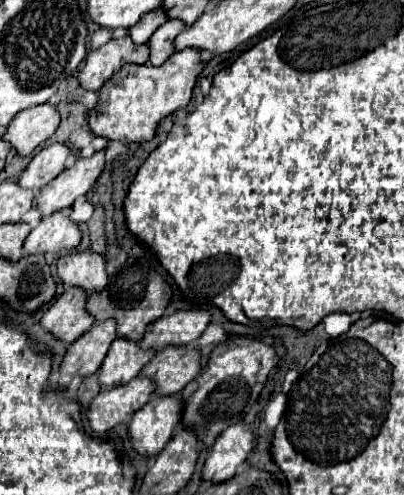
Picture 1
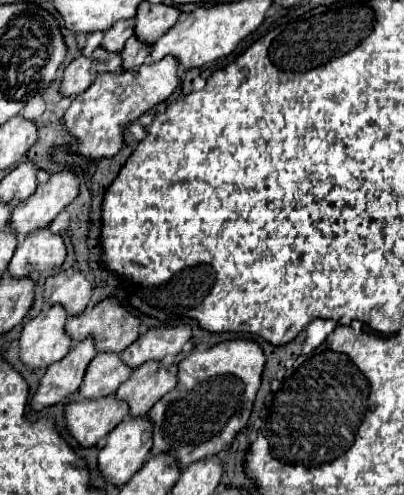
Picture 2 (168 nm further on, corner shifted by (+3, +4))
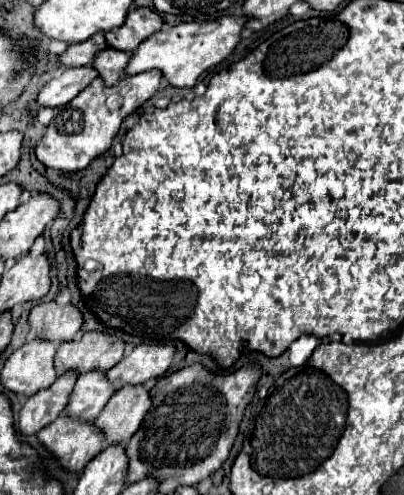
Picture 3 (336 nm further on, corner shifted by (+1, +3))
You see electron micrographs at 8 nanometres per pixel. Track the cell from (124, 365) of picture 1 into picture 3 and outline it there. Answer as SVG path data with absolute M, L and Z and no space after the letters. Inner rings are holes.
M82 373L78 375L74 391L68 399L66 415L70 415L70 419L94 421L112 395L114 389L110 387L104 373Z

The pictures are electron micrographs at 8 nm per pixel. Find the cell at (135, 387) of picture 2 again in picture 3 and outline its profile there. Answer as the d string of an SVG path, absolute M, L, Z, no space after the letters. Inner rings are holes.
M144 385L122 387L116 391L100 417L94 421L94 427L100 429L106 437L106 445L126 443L138 431L146 411L150 409L150 395Z

